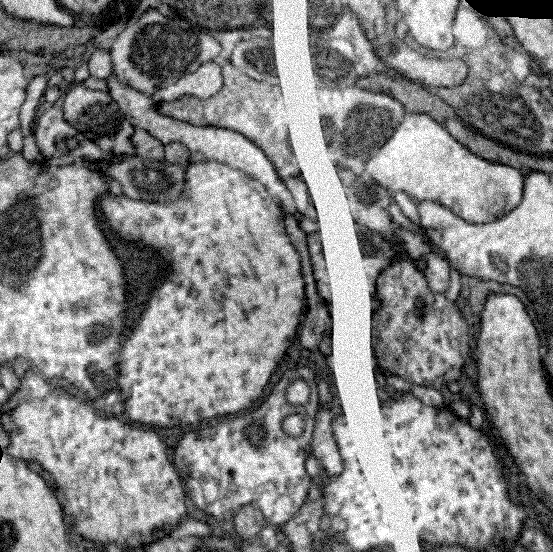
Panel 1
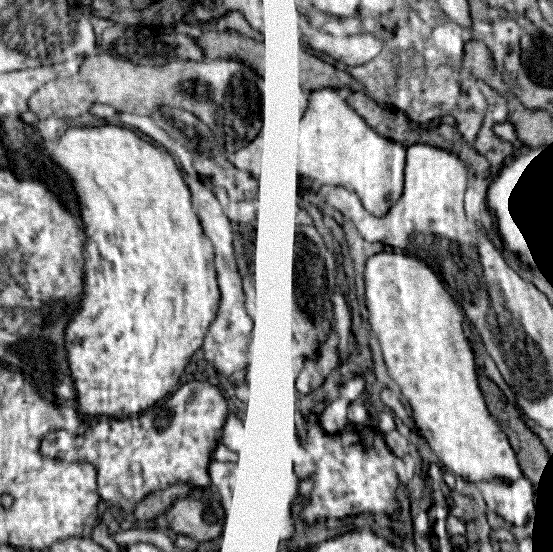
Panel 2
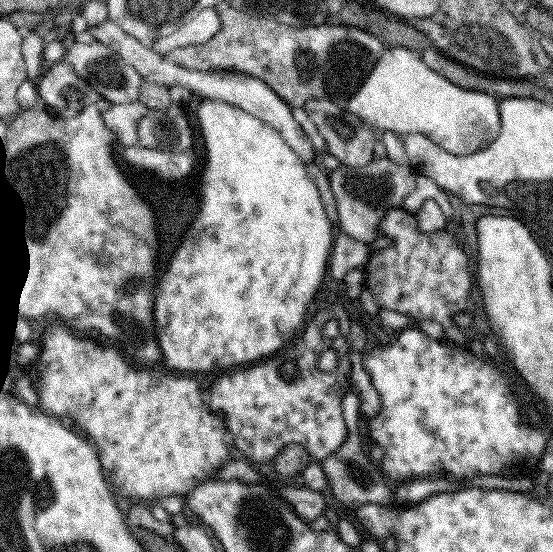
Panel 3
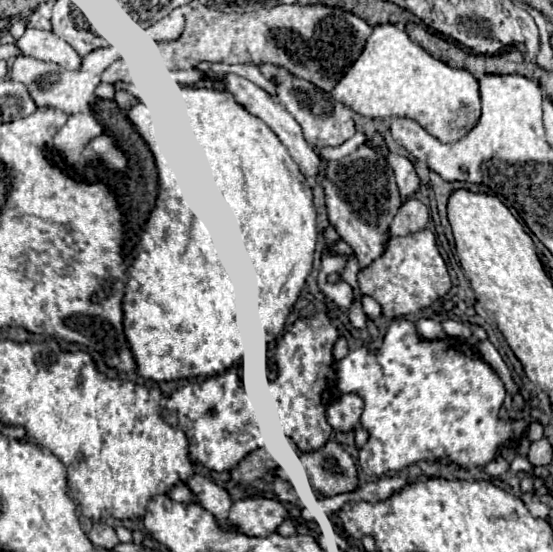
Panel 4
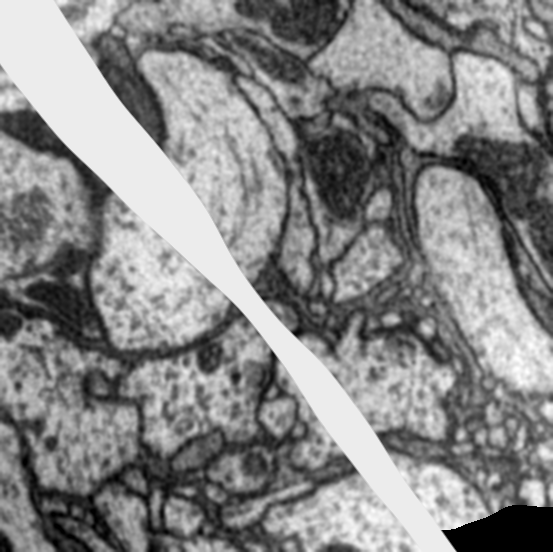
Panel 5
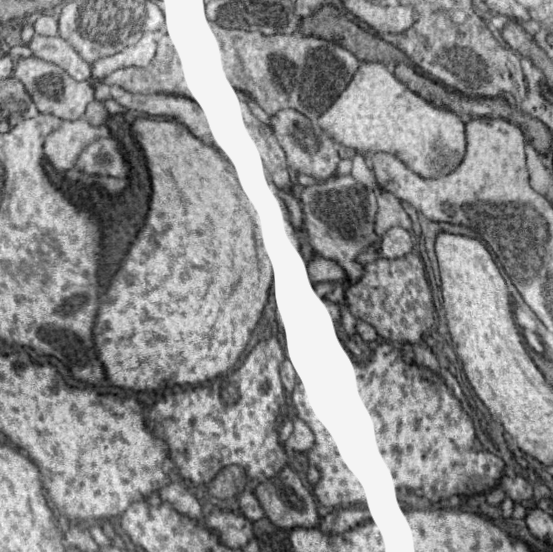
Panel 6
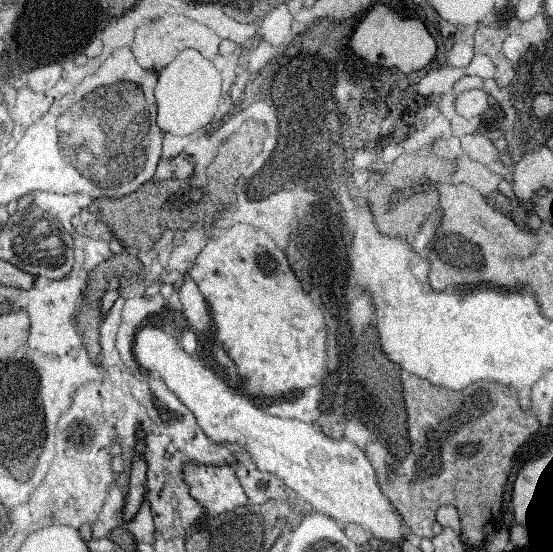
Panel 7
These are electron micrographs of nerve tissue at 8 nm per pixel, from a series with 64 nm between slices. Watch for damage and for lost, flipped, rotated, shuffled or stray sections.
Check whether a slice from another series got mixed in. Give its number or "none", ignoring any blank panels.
7

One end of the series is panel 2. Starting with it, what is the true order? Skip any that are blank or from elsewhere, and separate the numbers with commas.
2, 5, 4, 6, 3, 1

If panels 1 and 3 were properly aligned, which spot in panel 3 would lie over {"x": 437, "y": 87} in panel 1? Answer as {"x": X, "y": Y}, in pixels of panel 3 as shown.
{"x": 414, "y": 22}

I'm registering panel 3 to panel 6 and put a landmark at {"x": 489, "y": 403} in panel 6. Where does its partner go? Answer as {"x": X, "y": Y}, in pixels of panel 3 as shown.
{"x": 528, "y": 379}

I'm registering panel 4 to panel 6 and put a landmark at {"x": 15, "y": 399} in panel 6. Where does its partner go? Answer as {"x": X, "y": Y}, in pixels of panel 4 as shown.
{"x": 43, "y": 396}

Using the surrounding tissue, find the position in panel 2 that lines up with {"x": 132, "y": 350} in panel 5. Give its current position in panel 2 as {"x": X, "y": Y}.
{"x": 93, "y": 414}

